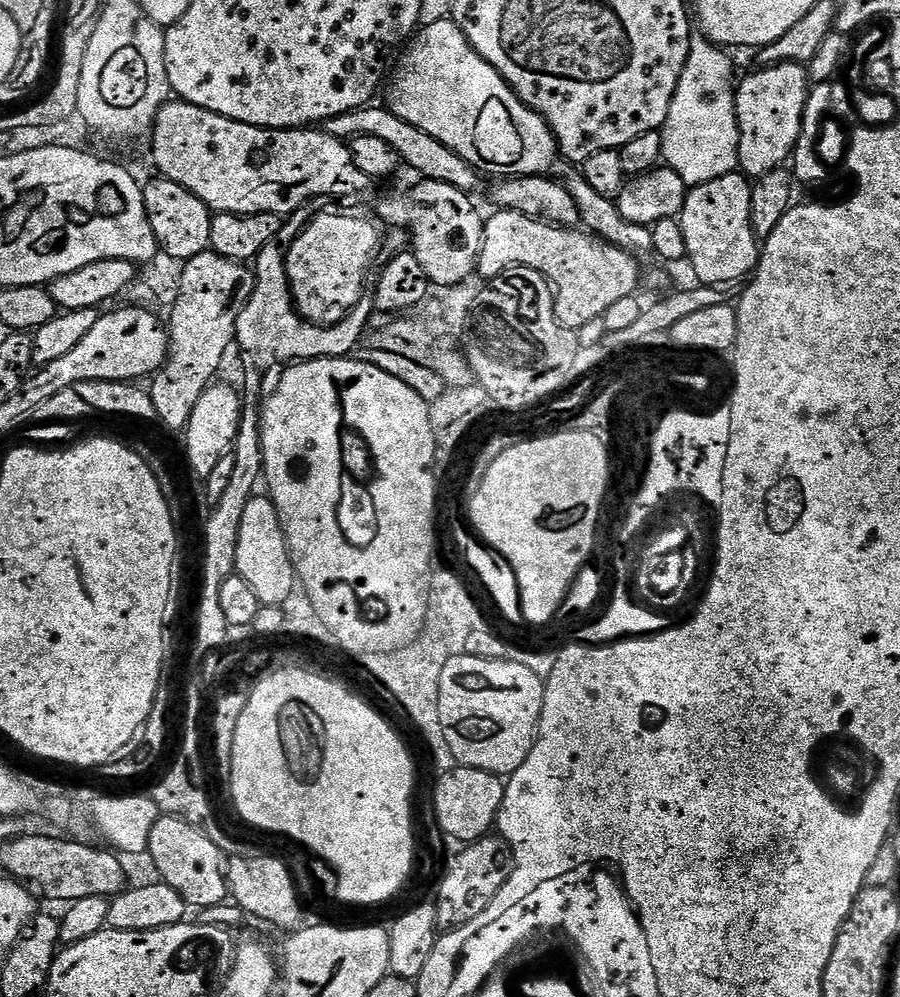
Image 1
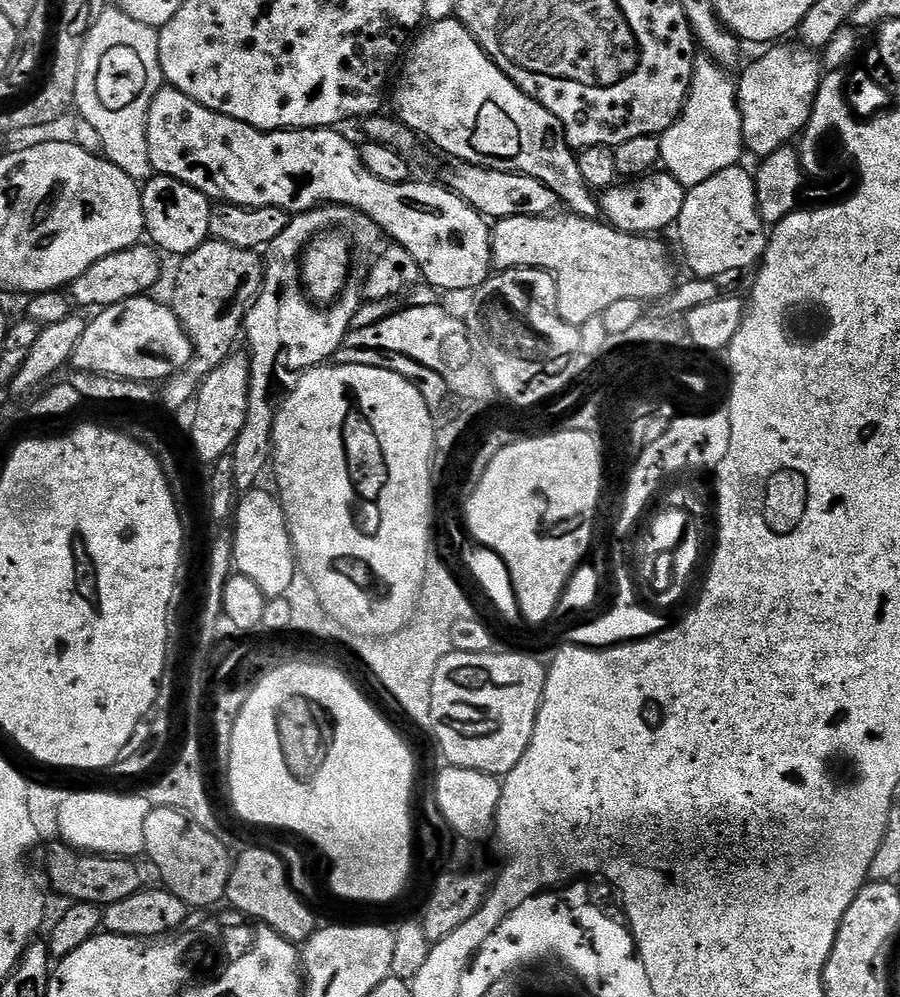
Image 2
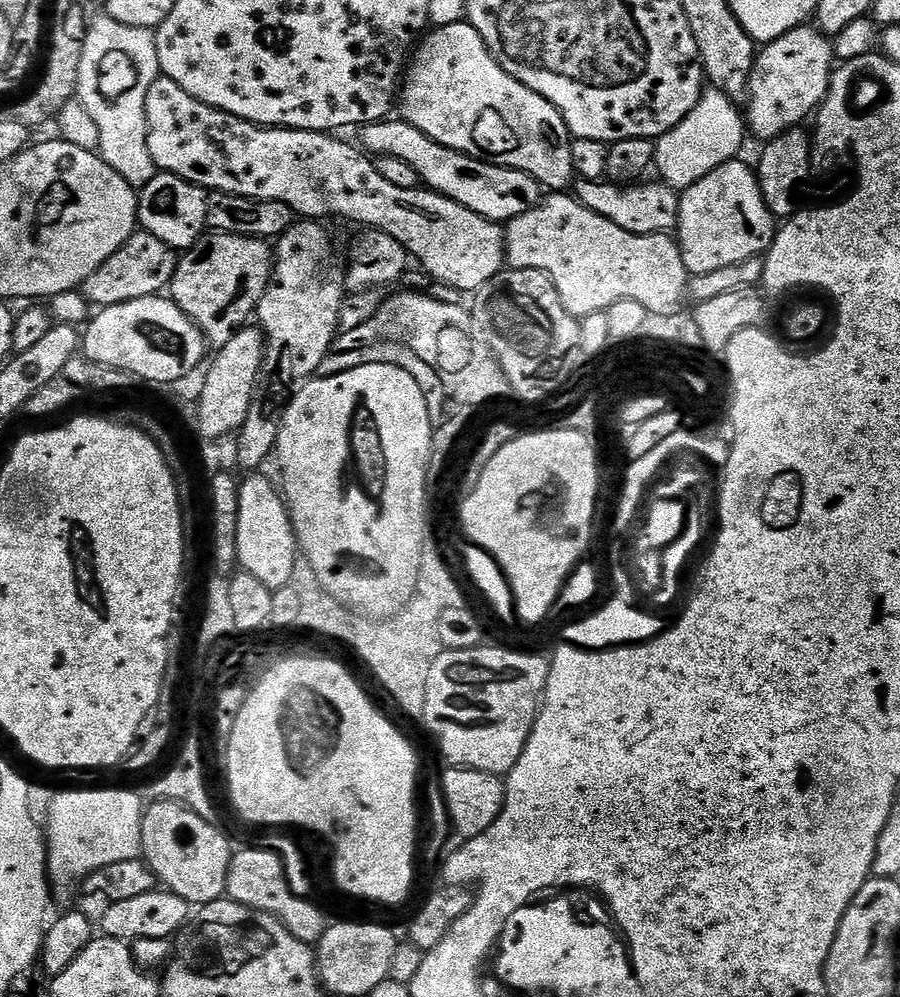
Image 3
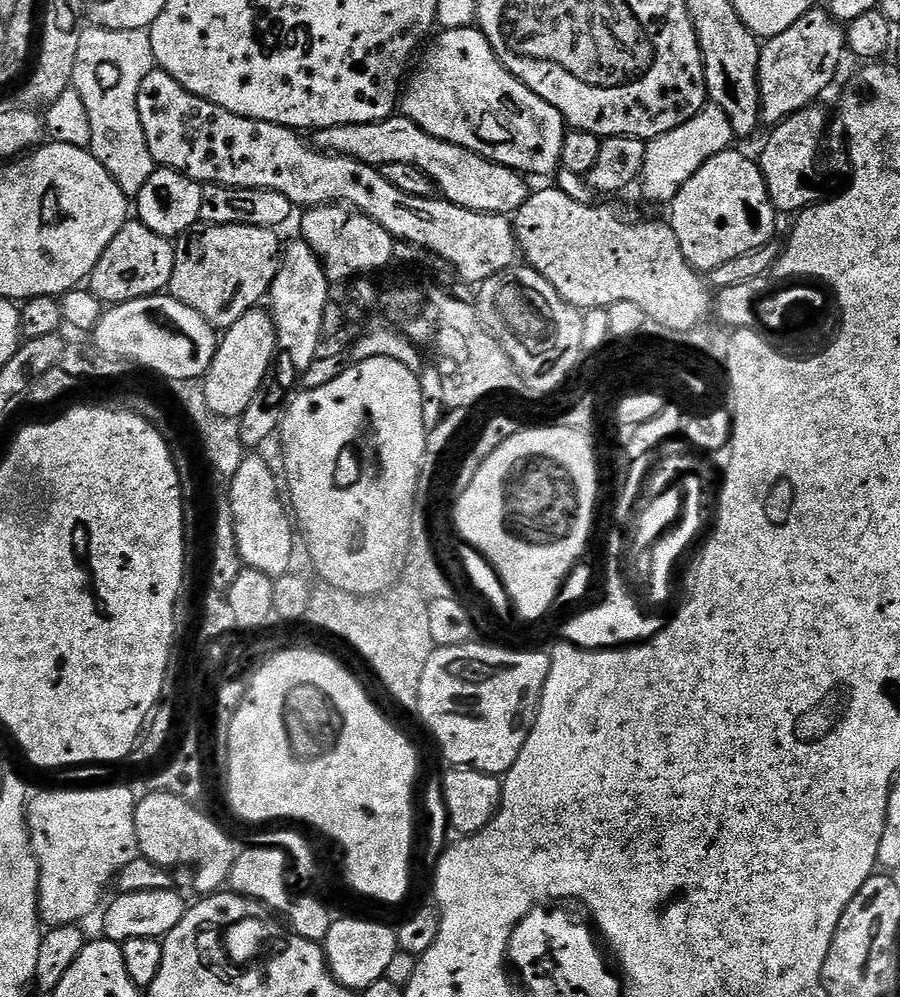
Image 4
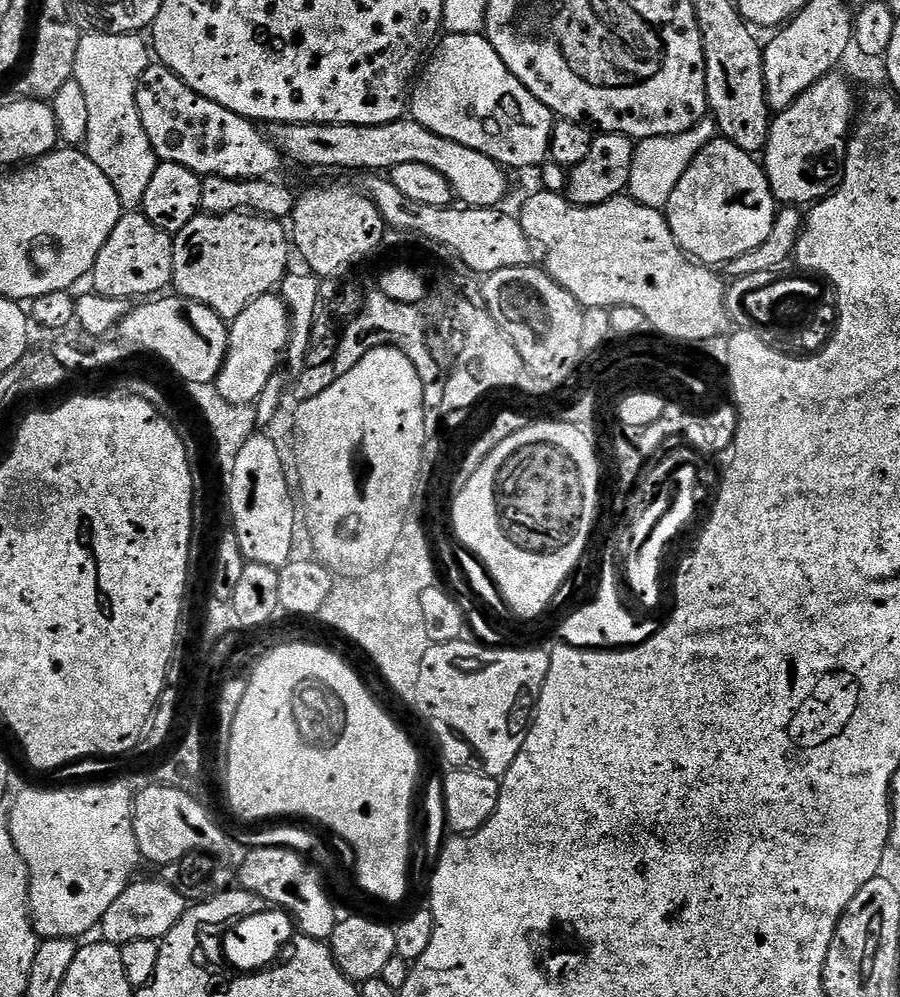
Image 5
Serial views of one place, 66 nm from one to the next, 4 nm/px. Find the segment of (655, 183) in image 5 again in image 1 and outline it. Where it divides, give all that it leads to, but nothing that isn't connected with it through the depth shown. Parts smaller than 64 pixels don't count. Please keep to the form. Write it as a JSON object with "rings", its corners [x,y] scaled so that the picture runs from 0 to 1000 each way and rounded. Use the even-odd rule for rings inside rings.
{"rings":[[[770,35],[762,70],[758,70],[758,78],[753,78],[753,90],[749,90],[744,114],[740,114],[740,122],[732,131],[737,163],[748,169],[753,179],[766,187],[793,183],[793,179],[819,172],[822,163],[822,127],[818,121],[813,60],[808,54],[803,47],[781,35]]]}

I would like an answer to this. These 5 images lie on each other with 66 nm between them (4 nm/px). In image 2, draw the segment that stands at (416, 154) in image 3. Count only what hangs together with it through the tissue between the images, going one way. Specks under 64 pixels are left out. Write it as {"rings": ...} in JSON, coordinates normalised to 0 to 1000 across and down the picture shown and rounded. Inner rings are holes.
{"rings":[[[511,162],[506,166],[508,169],[503,173],[491,178],[492,184],[543,222],[550,223],[572,217],[611,217],[619,212],[620,202],[616,191],[598,183],[598,179],[581,177],[578,173],[544,171],[530,164]]]}

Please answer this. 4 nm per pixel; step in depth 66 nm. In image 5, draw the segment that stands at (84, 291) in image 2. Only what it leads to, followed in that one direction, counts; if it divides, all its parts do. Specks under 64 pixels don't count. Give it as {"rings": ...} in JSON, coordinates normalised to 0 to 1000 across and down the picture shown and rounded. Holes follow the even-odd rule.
{"rings":[[[139,212],[131,227],[127,227],[127,235],[118,239],[118,247],[113,247],[104,263],[100,274],[101,288],[111,297],[144,302],[169,299],[181,294],[191,283],[192,240],[192,234],[181,233],[179,229],[171,227],[171,223],[167,223],[167,219],[162,219],[159,212]]]}

